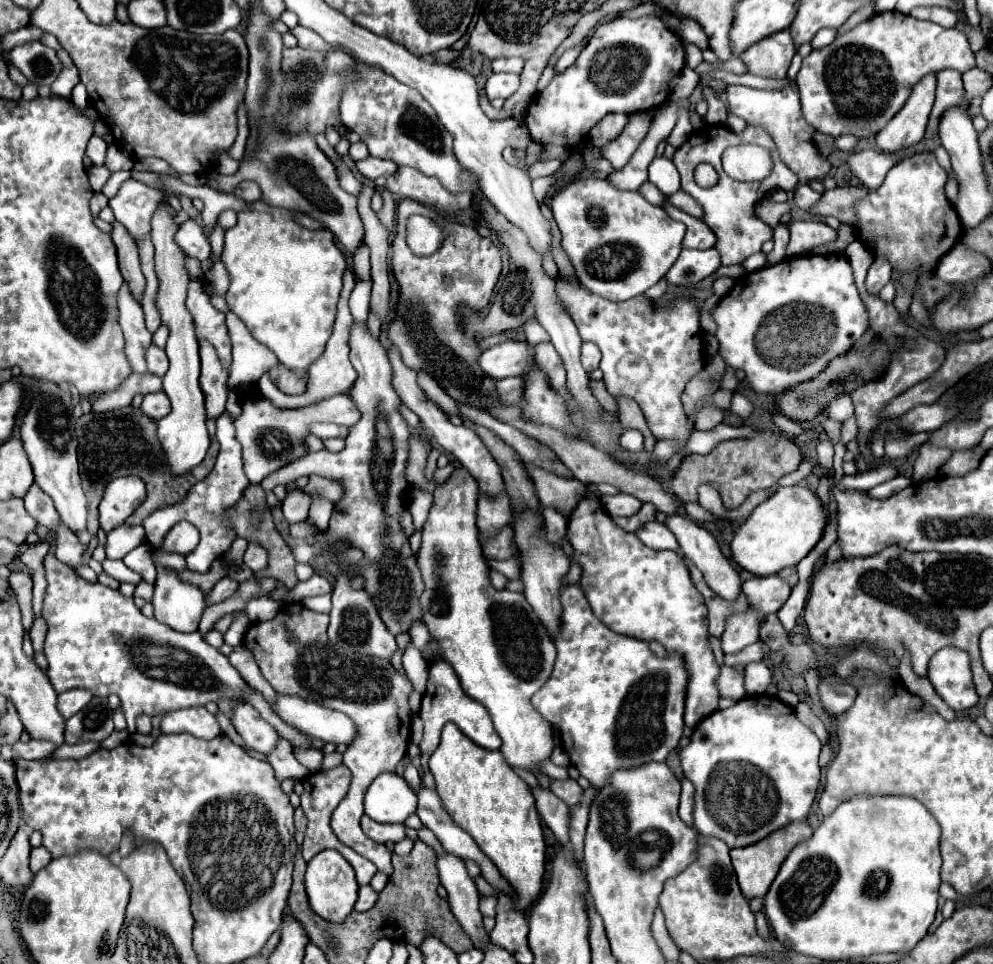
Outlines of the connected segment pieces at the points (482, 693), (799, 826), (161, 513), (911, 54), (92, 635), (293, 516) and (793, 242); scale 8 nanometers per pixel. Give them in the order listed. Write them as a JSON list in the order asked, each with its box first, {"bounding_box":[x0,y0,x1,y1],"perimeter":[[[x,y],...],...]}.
[{"bounding_box":[416,467,556,775],"perimeter":[[[456,467],[452,475],[434,491],[434,503],[422,527],[422,545],[416,553],[424,581],[424,593],[420,595],[422,621],[426,623],[430,635],[440,643],[442,657],[456,671],[464,693],[474,701],[480,701],[490,713],[494,729],[502,739],[500,753],[504,755],[506,763],[510,767],[542,775],[540,763],[552,755],[556,743],[550,723],[544,721],[536,709],[532,709],[530,699],[548,681],[556,661],[556,647],[546,625],[542,625],[540,617],[522,593],[508,589],[498,591],[488,581],[490,569],[486,565],[476,529],[476,491],[478,483],[464,467]]]},{"bounding_box":[730,821,812,899],"perimeter":[[[794,821],[792,825],[786,825],[784,829],[778,829],[776,833],[770,833],[768,837],[760,839],[754,845],[746,845],[746,847],[732,849],[730,851],[732,867],[736,871],[736,877],[738,877],[738,883],[740,883],[742,893],[748,899],[752,899],[752,897],[764,897],[764,893],[768,891],[770,883],[774,881],[774,877],[776,877],[782,861],[788,857],[790,849],[796,847],[800,841],[808,839],[810,835],[812,835],[812,827],[810,827],[808,821]]]},{"bounding_box":[144,411,248,573],"perimeter":[[[224,411],[218,419],[216,419],[216,437],[220,441],[220,451],[218,451],[218,457],[216,457],[216,465],[214,469],[210,471],[210,475],[204,479],[204,481],[198,481],[190,493],[186,495],[184,501],[172,505],[172,507],[164,507],[164,509],[158,509],[154,511],[148,519],[144,519],[144,529],[146,529],[146,539],[152,547],[160,547],[164,535],[178,523],[178,521],[188,521],[192,523],[198,531],[200,531],[200,543],[198,547],[186,557],[188,559],[188,569],[190,571],[198,571],[198,573],[206,573],[212,565],[214,559],[222,557],[224,551],[232,545],[234,541],[234,531],[228,527],[226,523],[226,517],[224,517],[224,511],[234,505],[242,491],[248,487],[248,477],[244,475],[244,469],[242,469],[242,457],[240,457],[240,443],[236,441],[236,435],[234,435],[234,421],[230,417],[228,411]]]},{"bounding_box":[796,11,974,139],"perimeter":[[[900,11],[878,13],[870,21],[860,23],[852,31],[836,37],[834,43],[822,49],[814,49],[800,67],[796,77],[796,85],[800,89],[802,113],[804,119],[820,133],[838,137],[838,135],[854,135],[856,139],[870,139],[888,121],[904,107],[908,101],[912,87],[924,79],[928,73],[938,73],[942,69],[962,69],[968,71],[974,67],[974,53],[970,53],[970,43],[964,31],[952,27],[944,29],[936,23],[918,21]]]},{"bounding_box":[42,543,248,733],"perimeter":[[[54,543],[50,547],[50,553],[44,557],[44,569],[48,589],[44,597],[42,615],[48,623],[48,633],[43,652],[48,659],[48,677],[56,693],[74,687],[92,689],[96,697],[108,697],[110,693],[116,693],[126,713],[128,733],[136,733],[136,717],[144,713],[154,717],[162,711],[198,707],[206,705],[208,701],[242,701],[242,693],[248,691],[248,685],[244,683],[240,673],[230,665],[228,657],[224,657],[218,649],[208,645],[198,631],[174,631],[168,625],[158,623],[156,619],[144,617],[140,609],[134,605],[132,597],[124,597],[120,591],[114,591],[100,583],[84,581],[74,573],[72,567],[64,565],[54,557]]]},{"bounding_box":[282,491,310,523],"perimeter":[[[294,491],[294,493],[288,493],[286,499],[282,501],[282,513],[284,513],[284,519],[288,523],[298,523],[298,521],[304,521],[308,517],[308,507],[310,507],[310,497],[302,491]]]},{"bounding_box":[788,221,838,257],"perimeter":[[[794,221],[790,223],[790,243],[788,243],[788,257],[804,255],[816,247],[836,241],[838,233],[824,221]]]}]

